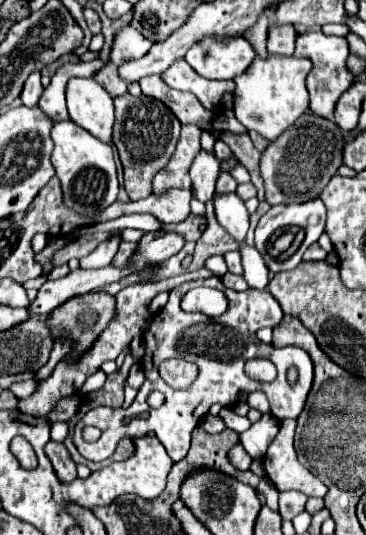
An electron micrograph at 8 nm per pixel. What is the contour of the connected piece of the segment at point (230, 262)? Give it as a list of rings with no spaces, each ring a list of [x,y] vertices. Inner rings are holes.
[[[228,251],[224,255],[224,259],[226,259],[226,265],[228,265],[228,271],[230,273],[242,275],[242,263],[240,263],[240,253],[238,251]]]

